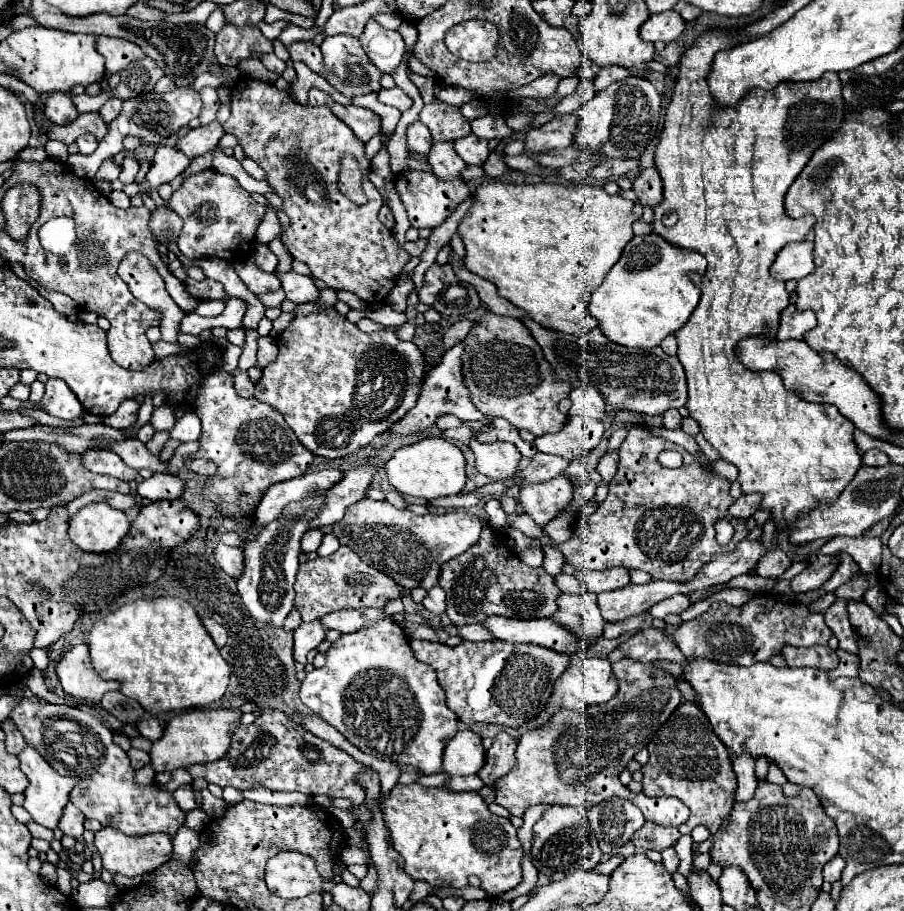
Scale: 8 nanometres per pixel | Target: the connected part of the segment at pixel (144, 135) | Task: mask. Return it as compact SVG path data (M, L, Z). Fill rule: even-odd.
M179 87L179 89L175 89L171 93L163 93L163 95L157 95L151 91L149 95L141 95L141 99L123 101L123 111L109 125L109 133L99 143L99 151L105 153L103 155L105 159L117 155L121 151L121 141L127 135L135 135L135 137L143 139L145 143L159 147L165 143L167 137L175 135L181 127L189 125L191 119L199 117L199 113L201 113L201 95L199 95L199 91L195 91L191 87Z

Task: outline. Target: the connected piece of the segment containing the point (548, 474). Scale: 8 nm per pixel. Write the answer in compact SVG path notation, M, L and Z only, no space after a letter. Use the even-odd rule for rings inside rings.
M537 453L537 455L531 459L531 463L521 471L519 487L545 483L545 481L549 481L549 479L561 475L567 465L569 465L569 461L565 461L563 457L549 455L549 453Z

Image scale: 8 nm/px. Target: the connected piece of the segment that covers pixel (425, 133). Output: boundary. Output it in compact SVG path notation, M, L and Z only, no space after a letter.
M419 121L409 125L409 129L407 129L407 145L409 145L409 151L427 155L429 149L431 149L431 133L429 133L429 129L425 125L421 125Z

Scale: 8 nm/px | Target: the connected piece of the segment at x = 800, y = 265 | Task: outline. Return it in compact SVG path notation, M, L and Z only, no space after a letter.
M787 243L775 257L775 277L779 281L799 281L813 272L813 243Z

